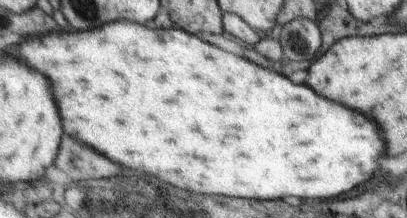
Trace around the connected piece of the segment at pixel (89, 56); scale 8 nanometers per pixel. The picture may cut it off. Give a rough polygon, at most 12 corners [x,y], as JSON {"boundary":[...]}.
{"boundary":[[180,30],[19,48],[63,132],[197,194],[337,198],[379,126]]}

